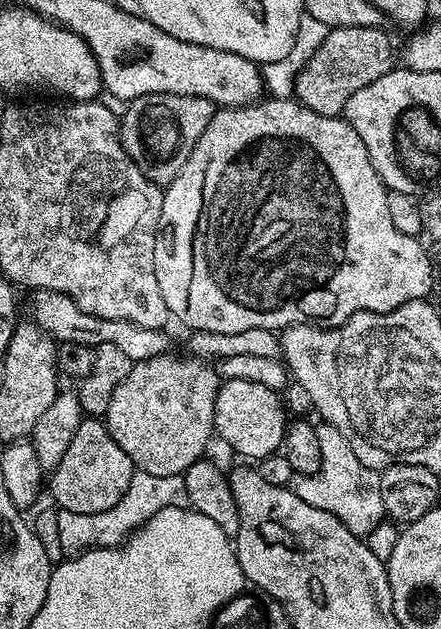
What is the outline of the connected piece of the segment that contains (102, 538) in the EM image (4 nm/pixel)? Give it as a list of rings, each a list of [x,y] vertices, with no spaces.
[[[137,471],[132,476],[132,484],[128,484],[128,492],[108,508],[108,512],[81,514],[58,510],[56,513],[56,528],[60,535],[60,548],[63,555],[77,556],[84,550],[93,550],[104,546],[120,546],[137,527],[143,526],[149,518],[156,516],[160,508],[186,506],[185,480],[183,475],[148,476],[148,472]]]

